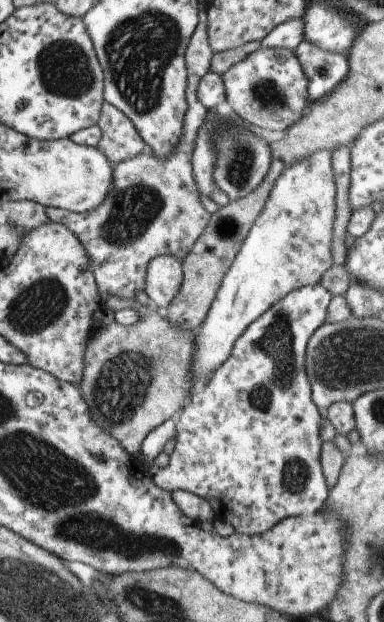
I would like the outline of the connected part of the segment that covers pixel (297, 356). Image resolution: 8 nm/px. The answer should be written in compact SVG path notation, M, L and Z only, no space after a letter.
M320 284L303 285L303 287L291 291L281 301L277 301L275 305L269 307L266 313L263 313L259 319L253 321L245 329L243 335L233 345L229 359L211 375L209 382L201 391L192 394L181 413L177 416L177 445L175 445L173 454L170 456L169 465L165 468L151 466L148 470L148 475L152 477L157 487L161 487L164 491L171 493L176 490L186 490L201 497L201 499L205 499L211 505L215 518L233 525L236 533L261 534L273 528L277 523L289 519L289 517L311 515L311 513L315 513L315 511L325 507L324 504L326 503L329 490L321 466L323 441L320 437L320 429L323 426L324 419L319 414L319 409L313 403L311 397L311 385L309 385L309 377L305 373L305 357L311 335L324 324L327 318L327 307L331 301L331 293Z

